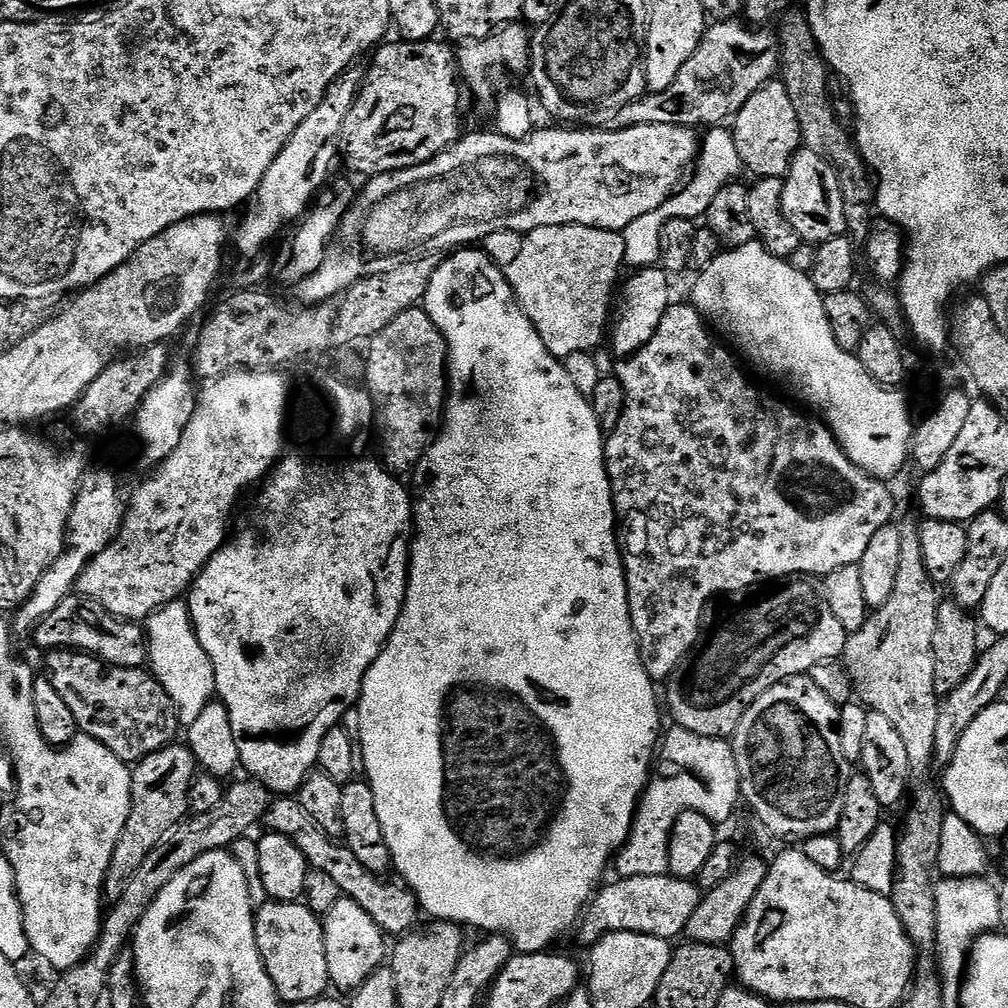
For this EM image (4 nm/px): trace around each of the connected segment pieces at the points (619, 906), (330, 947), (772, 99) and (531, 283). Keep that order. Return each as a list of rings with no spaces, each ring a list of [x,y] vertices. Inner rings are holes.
[[[671,874],[616,878],[613,881],[613,884],[605,883],[584,909],[578,933],[581,942],[587,946],[596,945],[612,932],[633,932],[675,941],[675,936],[684,936],[686,922],[690,922],[702,899],[701,889],[692,880],[679,880]]]
[[[342,898],[322,917],[322,923],[326,938],[326,970],[329,981],[335,987],[337,984],[342,991],[351,993],[361,988],[379,968],[385,967],[390,952],[389,945],[384,945],[386,934],[378,922],[374,922],[374,918],[358,906],[358,902]]]
[[[769,82],[764,85],[742,106],[742,110],[736,113],[734,123],[730,131],[734,138],[734,146],[738,146],[740,163],[746,169],[753,172],[753,177],[778,176],[785,177],[790,170],[792,160],[802,147],[802,133],[798,126],[798,114],[794,114],[794,102],[790,102],[790,94],[786,94],[786,86],[783,82]]]
[[[567,224],[542,226],[527,233],[522,251],[510,262],[506,275],[517,302],[538,330],[546,350],[563,358],[578,351],[591,353],[603,345],[600,344],[603,340],[605,343],[614,293],[622,280],[620,268],[624,267],[621,233]]]

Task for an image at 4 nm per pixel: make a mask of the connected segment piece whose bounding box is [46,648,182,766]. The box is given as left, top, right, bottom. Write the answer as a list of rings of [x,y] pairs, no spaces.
[[[61,648],[47,653],[48,669],[46,675],[54,682],[54,688],[65,699],[74,714],[74,722],[78,722],[83,735],[94,738],[114,754],[123,764],[135,766],[150,754],[162,750],[177,739],[176,731],[182,728],[180,715],[176,713],[174,702],[151,671],[144,668],[123,668],[107,664],[97,656],[88,652],[74,652],[71,648]]]

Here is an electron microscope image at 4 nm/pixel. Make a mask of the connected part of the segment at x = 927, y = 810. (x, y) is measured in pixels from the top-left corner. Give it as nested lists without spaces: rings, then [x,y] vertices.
[[[902,531],[900,553],[894,591],[882,607],[869,615],[862,630],[849,635],[842,663],[852,679],[855,699],[871,711],[886,714],[902,734],[906,754],[910,754],[908,775],[920,783],[911,789],[912,809],[904,820],[904,829],[898,832],[895,884],[890,899],[913,944],[921,953],[931,953],[936,946],[935,888],[946,800],[938,794],[937,785],[935,788],[924,783],[932,776],[934,734],[938,734],[941,697],[934,690],[934,626],[942,600],[936,597],[938,586],[926,570],[919,531]]]

